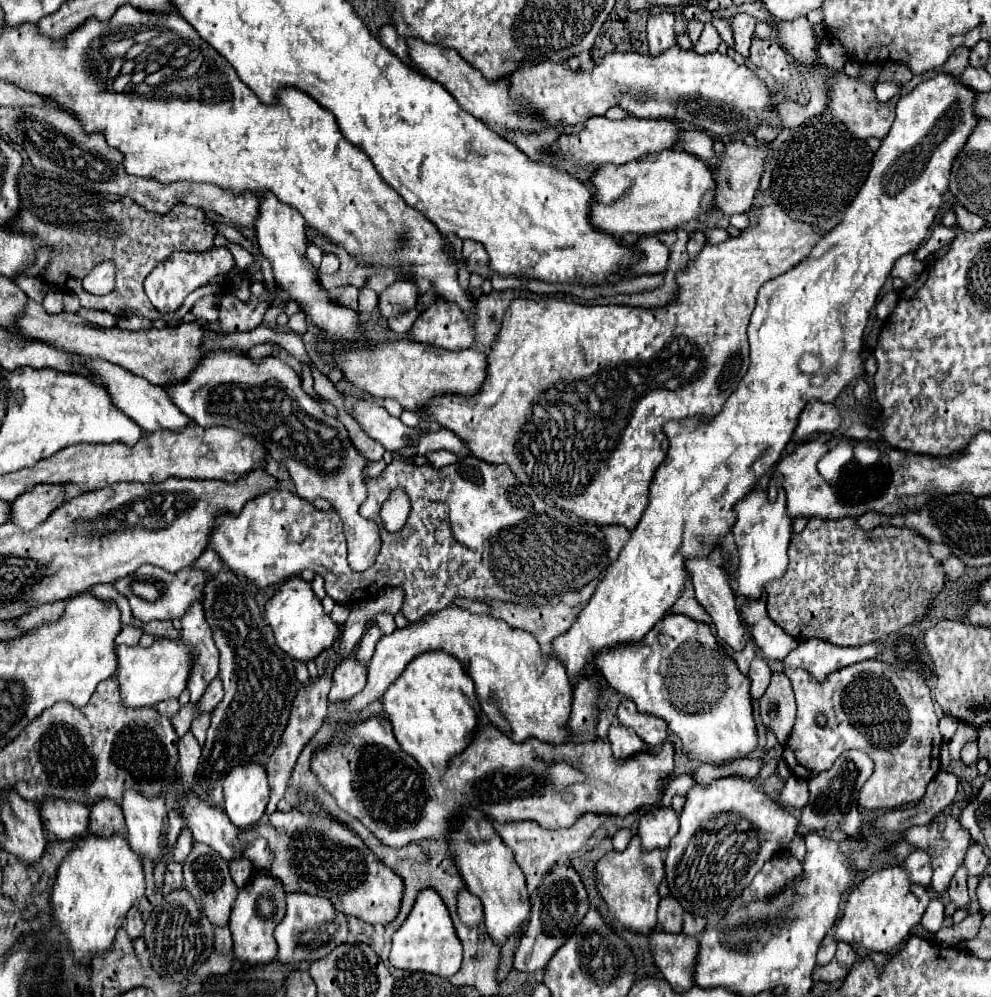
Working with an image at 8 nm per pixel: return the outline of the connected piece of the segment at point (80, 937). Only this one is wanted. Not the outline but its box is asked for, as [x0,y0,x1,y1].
[52,834,146,962]

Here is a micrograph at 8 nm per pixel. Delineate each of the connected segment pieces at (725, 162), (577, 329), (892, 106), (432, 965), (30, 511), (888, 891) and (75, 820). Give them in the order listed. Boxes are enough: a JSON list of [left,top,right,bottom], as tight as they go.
[[708,142,770,214],[420,204,822,530],[830,66,900,140],[388,888,462,978],[10,484,66,530],[834,866,930,952],[40,800,90,838]]

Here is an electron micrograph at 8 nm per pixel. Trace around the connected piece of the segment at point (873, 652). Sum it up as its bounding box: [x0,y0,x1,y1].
[784,638,886,680]

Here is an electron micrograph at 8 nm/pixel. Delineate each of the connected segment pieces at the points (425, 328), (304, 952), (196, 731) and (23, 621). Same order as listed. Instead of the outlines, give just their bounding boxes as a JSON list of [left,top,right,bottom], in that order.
[[408,300,474,350],[274,892,348,964],[190,712,210,746],[12,602,66,630]]

